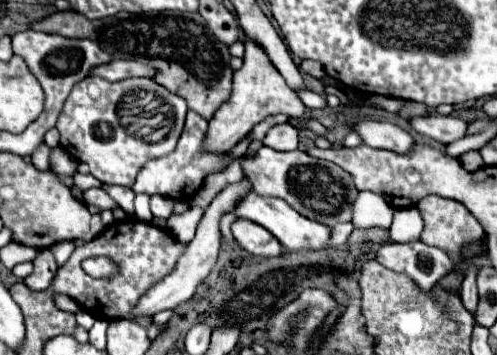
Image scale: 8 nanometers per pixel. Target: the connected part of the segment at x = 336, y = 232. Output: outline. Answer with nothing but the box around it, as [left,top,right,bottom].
[328,223,354,247]

